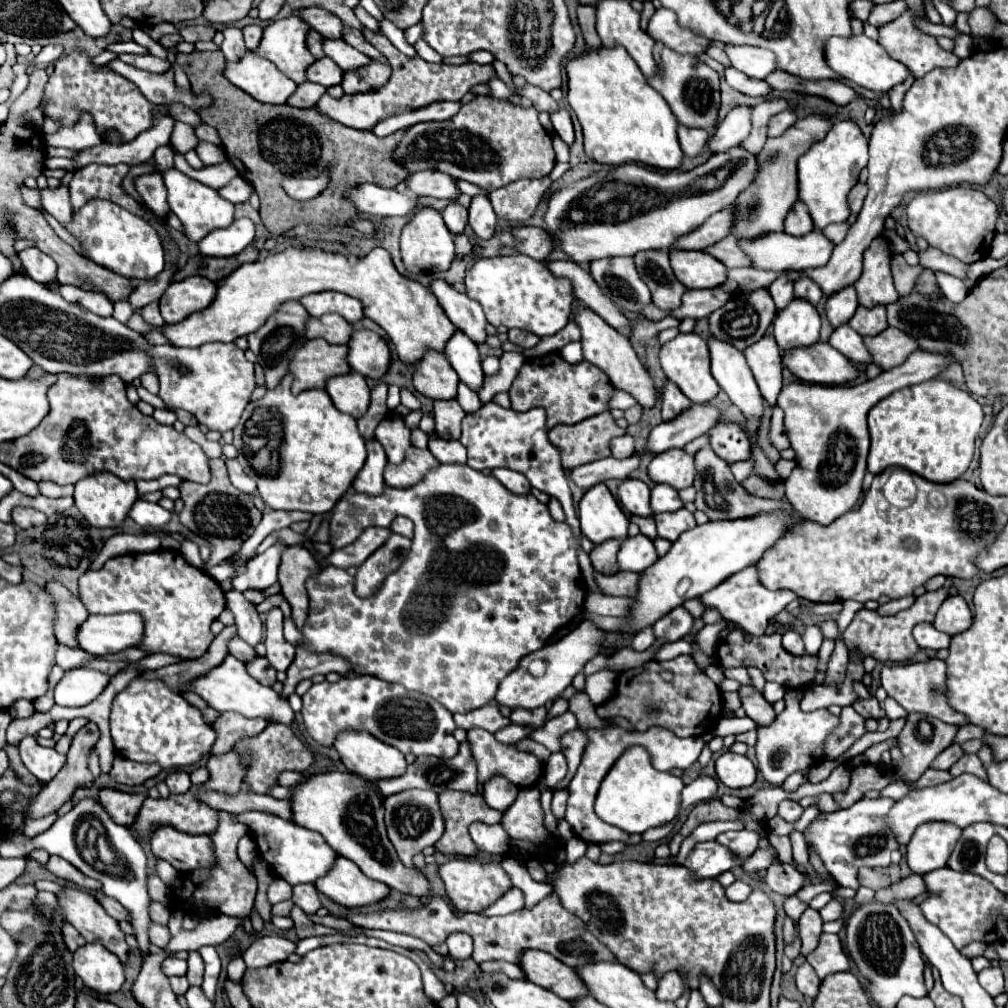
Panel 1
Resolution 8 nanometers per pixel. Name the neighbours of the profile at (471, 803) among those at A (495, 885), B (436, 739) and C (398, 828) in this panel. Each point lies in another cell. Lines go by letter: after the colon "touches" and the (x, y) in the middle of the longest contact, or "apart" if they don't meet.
A: touches (467, 856)
B: apart
C: touches (443, 819)

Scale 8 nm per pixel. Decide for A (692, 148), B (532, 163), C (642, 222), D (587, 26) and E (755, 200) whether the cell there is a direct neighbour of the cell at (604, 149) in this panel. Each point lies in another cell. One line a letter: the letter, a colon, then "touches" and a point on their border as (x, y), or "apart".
A: touches (679, 141)
B: apart
C: touches (629, 162)
D: touches (594, 49)
E: apart

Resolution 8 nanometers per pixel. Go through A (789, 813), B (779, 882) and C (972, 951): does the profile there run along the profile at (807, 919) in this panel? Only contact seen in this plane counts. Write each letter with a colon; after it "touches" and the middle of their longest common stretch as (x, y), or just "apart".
A: apart
B: apart
C: apart

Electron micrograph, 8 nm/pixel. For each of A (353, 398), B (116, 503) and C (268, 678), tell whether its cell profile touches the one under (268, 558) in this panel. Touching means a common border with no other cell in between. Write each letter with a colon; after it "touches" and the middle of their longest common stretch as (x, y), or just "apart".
A: apart
B: apart
C: apart

